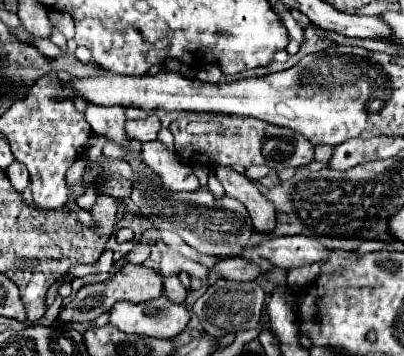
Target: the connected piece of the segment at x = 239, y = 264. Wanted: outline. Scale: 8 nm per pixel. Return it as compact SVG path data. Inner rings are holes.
M226 258L226 260L220 260L214 268L210 268L208 286L216 284L220 278L246 282L246 280L256 280L258 276L260 276L260 270L256 268L256 264L252 264L244 258Z

